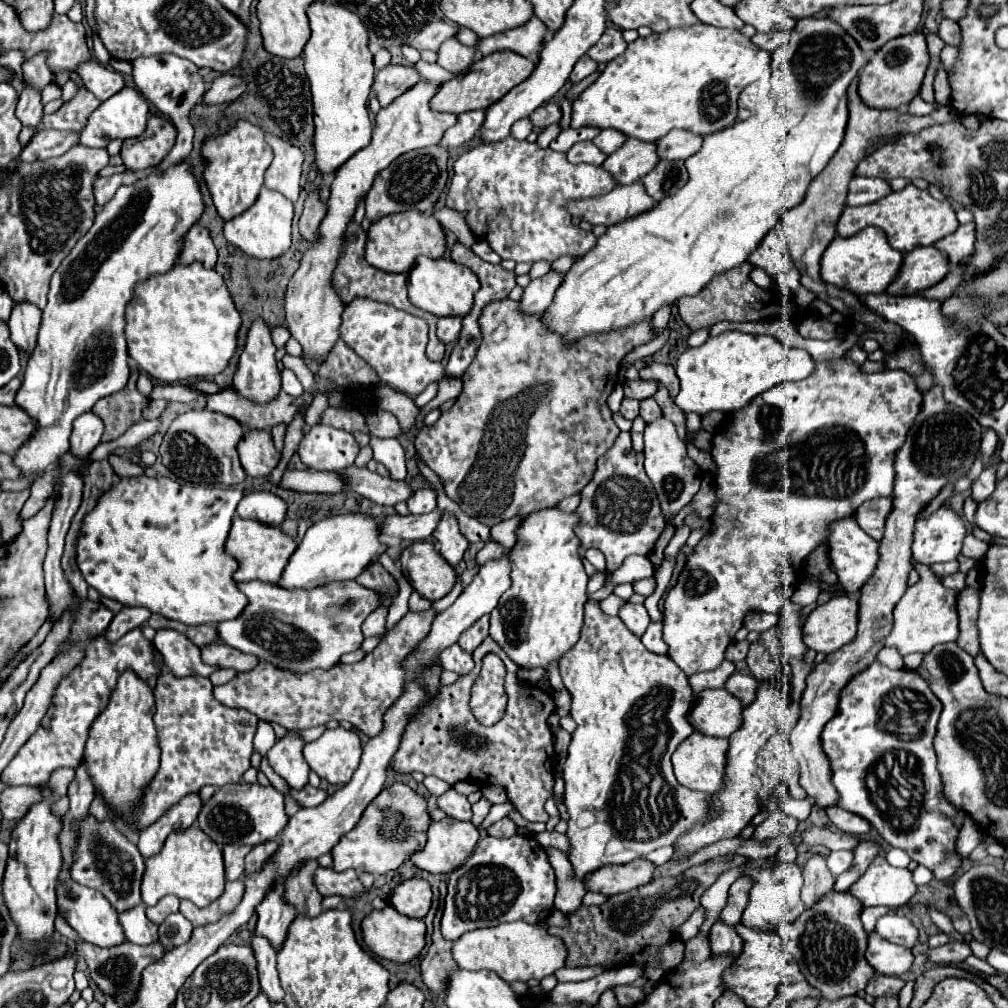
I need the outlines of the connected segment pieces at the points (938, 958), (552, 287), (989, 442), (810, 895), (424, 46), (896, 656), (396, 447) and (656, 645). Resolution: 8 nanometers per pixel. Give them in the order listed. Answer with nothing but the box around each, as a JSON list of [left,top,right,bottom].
[[928,942,972,964],[520,272,562,314],[980,430,998,468],[802,856,834,908],[406,22,458,50],[878,648,902,668],[370,438,406,480],[640,622,668,654]]

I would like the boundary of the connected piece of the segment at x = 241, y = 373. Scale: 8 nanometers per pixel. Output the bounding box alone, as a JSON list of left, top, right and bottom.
[234,318,282,402]

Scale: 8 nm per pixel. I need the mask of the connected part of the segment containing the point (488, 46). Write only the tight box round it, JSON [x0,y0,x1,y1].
[476,16,546,56]

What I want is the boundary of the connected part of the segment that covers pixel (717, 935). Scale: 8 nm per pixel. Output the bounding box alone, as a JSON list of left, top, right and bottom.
[710,920,740,958]

